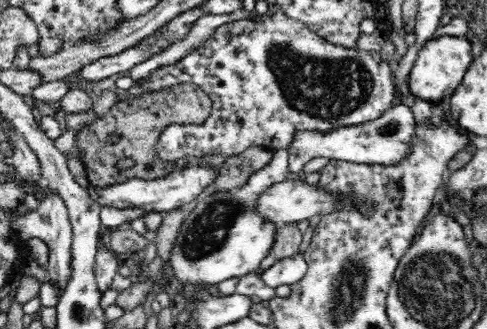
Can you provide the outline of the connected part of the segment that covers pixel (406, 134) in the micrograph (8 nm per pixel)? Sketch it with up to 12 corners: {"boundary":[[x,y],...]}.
{"boundary":[[400,102],[367,123],[298,130],[289,172],[319,156],[398,164],[414,119]]}

